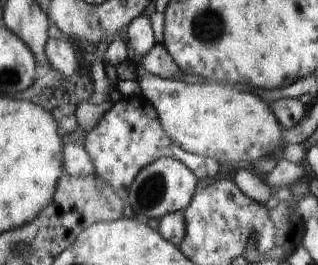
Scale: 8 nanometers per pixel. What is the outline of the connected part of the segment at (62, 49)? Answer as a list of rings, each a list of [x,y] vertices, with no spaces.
[[[68,37],[58,39],[48,38],[45,43],[45,57],[52,68],[62,75],[70,77],[79,71],[78,59],[76,59],[76,47]]]

